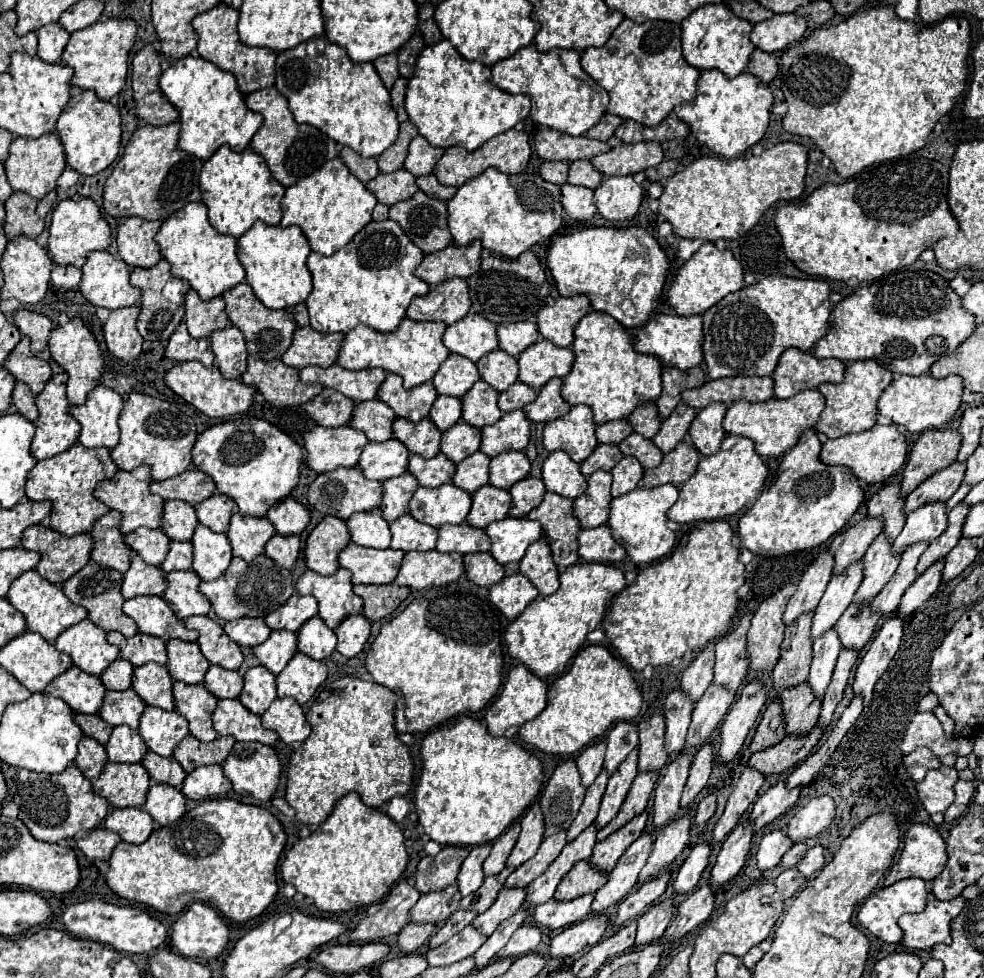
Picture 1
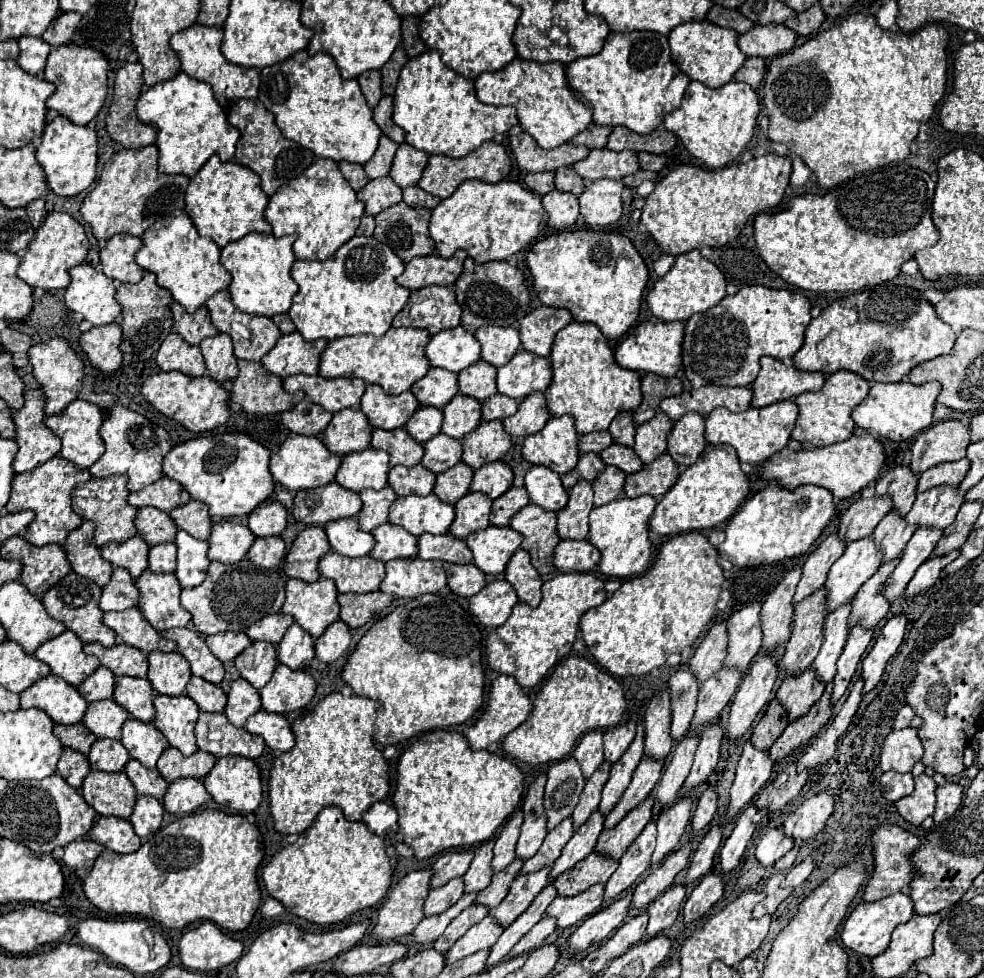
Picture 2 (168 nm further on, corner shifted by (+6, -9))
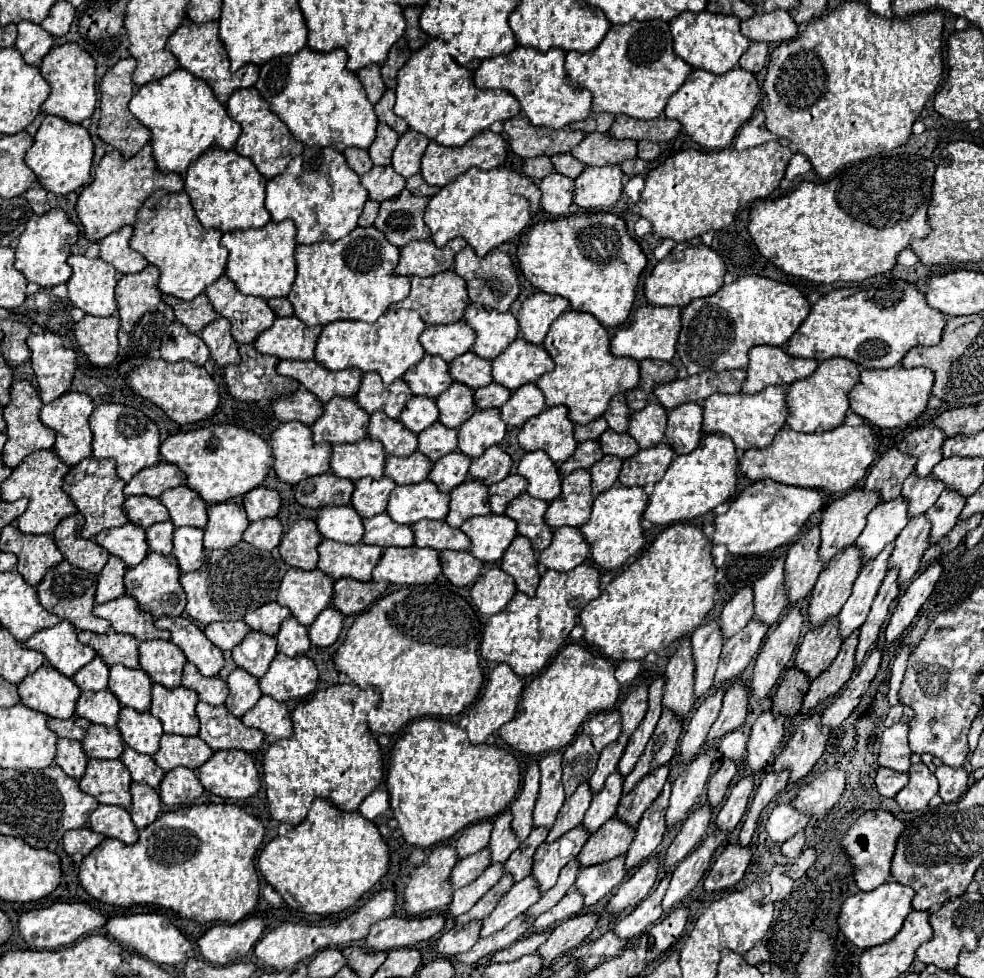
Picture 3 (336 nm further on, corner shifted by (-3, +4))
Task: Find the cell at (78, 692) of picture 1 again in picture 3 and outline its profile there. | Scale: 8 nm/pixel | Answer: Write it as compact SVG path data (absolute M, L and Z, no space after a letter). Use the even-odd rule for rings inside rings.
M44 662L18 684L18 694L20 702L36 712L50 718L70 718L74 716L74 702L80 696L80 688L72 678L62 676Z

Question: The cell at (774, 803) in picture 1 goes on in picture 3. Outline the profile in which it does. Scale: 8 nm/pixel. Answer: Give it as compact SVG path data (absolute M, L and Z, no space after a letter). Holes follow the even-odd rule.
M818 712L804 718L794 728L794 734L784 744L784 748L776 754L772 770L790 770L790 782L798 782L812 770L816 760L822 756L828 734L830 728L822 726Z

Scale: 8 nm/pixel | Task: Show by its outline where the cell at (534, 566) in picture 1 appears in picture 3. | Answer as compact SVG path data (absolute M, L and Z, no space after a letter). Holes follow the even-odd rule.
M516 536L500 560L500 568L514 578L516 590L526 596L536 594L538 580L540 580L536 566L538 566L538 560L526 536Z

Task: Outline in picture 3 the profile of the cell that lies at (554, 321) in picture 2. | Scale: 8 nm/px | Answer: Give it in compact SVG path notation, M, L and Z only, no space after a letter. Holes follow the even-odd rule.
M546 292L530 294L518 312L518 324L522 338L530 344L542 344L550 324L568 310L568 300Z

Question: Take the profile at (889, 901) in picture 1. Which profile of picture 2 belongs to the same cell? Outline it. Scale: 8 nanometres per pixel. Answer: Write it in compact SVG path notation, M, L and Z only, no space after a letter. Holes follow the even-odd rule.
M893 893L881 901L875 903L859 903L847 917L843 931L841 931L841 939L843 943L861 953L861 955L869 955L869 957L877 957L881 955L889 943L891 943L891 933L899 923L907 923L913 917L913 901L909 895L905 893Z

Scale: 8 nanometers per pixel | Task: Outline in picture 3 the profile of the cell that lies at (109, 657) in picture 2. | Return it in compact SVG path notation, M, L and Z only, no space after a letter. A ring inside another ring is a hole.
M108 630L106 634L78 632L78 640L88 644L108 666L124 664L126 668L138 668L138 640L134 640L134 636L118 634L114 630Z

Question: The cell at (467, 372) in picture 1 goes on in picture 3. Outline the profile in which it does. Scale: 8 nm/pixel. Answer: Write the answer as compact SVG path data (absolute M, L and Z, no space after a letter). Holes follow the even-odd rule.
M426 354L402 378L412 394L426 396L426 398L440 396L452 384L448 364L440 356L430 356L430 354Z

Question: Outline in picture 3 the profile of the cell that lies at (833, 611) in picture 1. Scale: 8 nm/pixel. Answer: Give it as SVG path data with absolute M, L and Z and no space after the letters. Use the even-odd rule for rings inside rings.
M904 496L888 502L880 500L866 516L866 528L856 540L856 546L864 554L864 562L872 560L888 542L896 540L902 528L908 524L908 502Z

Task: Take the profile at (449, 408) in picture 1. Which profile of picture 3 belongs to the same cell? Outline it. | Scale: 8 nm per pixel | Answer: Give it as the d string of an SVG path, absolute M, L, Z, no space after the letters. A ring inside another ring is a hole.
M412 396L398 416L398 420L404 424L404 428L412 430L414 434L422 432L424 428L432 426L438 420L438 408L434 400L426 400L422 396Z

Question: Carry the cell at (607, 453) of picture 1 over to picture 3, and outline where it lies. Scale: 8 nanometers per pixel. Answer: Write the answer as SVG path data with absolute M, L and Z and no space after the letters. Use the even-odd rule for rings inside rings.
M586 440L586 442L582 442L582 444L578 444L578 448L576 448L576 452L570 456L570 460L566 460L566 462L562 462L560 466L558 466L558 472L560 472L560 476L568 476L572 470L576 470L576 468L584 468L584 470L588 470L594 462L598 462L600 458L602 458L604 454L602 454L602 450L600 450L600 444L596 442L596 440Z

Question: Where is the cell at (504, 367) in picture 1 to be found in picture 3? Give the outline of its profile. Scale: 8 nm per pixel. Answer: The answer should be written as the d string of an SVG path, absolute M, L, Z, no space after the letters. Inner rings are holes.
M466 352L460 354L458 358L454 358L450 364L450 376L452 380L476 390L482 386L488 386L492 382L492 368L490 362L480 360L480 356L476 356L474 352Z

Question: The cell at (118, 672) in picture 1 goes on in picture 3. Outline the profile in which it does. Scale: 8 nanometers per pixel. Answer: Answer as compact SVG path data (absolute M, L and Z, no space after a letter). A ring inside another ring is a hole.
M94 658L90 664L76 672L74 682L80 690L104 690L108 684L108 666Z

